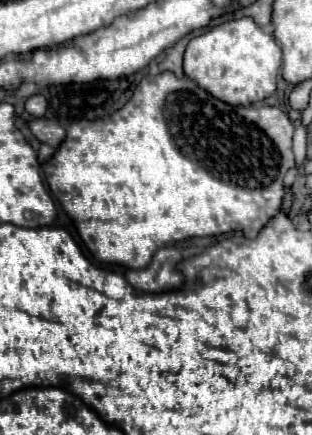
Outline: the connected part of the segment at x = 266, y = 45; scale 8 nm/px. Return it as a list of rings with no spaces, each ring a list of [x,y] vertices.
[[[243,16],[223,22],[209,32],[191,38],[185,50],[185,74],[209,94],[225,100],[227,104],[255,104],[269,98],[277,88],[281,68],[281,48],[273,34],[263,32],[253,18]]]

